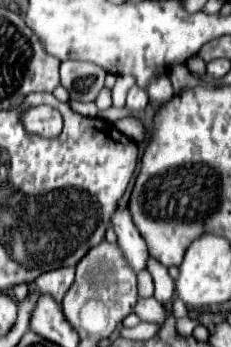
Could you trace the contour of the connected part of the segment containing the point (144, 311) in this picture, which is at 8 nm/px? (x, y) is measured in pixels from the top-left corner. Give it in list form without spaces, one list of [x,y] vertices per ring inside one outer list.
[[[154,297],[138,299],[134,313],[140,317],[140,321],[154,321],[154,323],[160,323],[160,325],[164,323],[164,317],[166,317],[164,305],[160,305]]]

